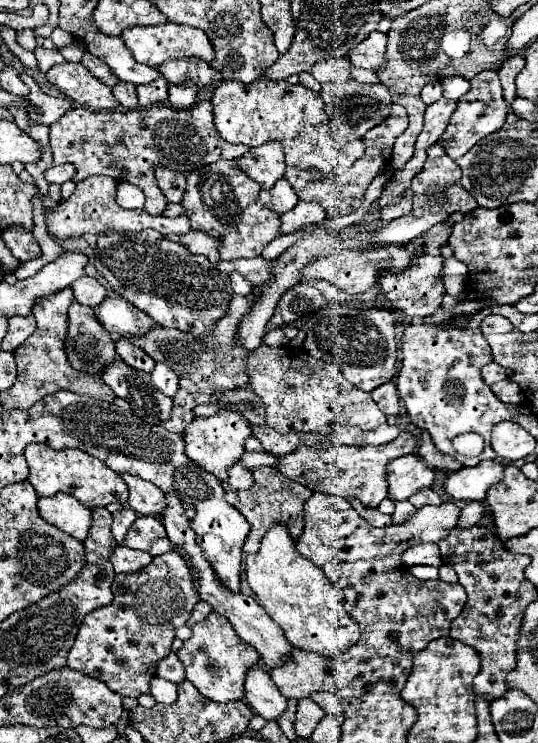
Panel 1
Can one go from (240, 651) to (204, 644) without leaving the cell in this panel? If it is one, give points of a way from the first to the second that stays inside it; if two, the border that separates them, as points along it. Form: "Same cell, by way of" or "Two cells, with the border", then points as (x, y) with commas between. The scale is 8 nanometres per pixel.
Same cell, by way of (222, 658)

